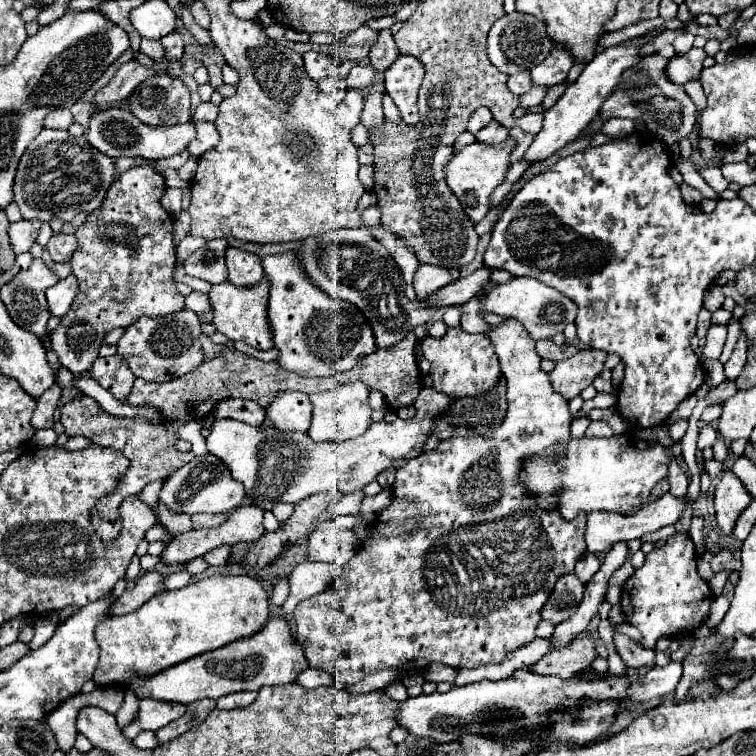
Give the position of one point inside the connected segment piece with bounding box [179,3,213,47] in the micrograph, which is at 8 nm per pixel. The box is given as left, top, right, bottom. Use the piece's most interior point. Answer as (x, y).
(201, 36)

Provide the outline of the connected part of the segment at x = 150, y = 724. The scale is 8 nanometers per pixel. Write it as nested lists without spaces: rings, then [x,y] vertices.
[[[141,699],[139,701],[139,715],[137,719],[123,729],[127,739],[135,739],[141,731],[157,731],[167,723],[179,719],[185,713],[185,705],[181,703],[165,703],[155,699]]]

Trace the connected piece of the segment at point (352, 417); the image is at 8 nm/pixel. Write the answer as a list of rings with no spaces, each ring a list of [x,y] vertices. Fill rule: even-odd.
[[[349,383],[341,385],[327,393],[309,395],[313,403],[313,421],[309,429],[309,437],[313,441],[349,441],[363,435],[371,427],[371,407],[369,407],[369,389],[365,383]]]

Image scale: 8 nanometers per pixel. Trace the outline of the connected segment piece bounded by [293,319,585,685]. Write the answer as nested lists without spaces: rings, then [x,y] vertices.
[[[509,319],[509,321],[501,323],[499,327],[493,327],[489,333],[489,339],[495,345],[501,373],[507,379],[509,409],[507,409],[507,417],[501,423],[501,427],[495,433],[483,435],[483,437],[445,439],[445,441],[441,441],[441,447],[437,451],[425,451],[419,457],[411,459],[407,465],[399,467],[397,479],[391,487],[393,489],[391,505],[379,513],[379,517],[373,523],[373,535],[369,539],[365,539],[365,543],[361,543],[361,549],[345,565],[345,569],[343,569],[341,577],[335,581],[333,589],[329,585],[319,595],[309,597],[295,607],[295,613],[293,613],[295,623],[297,623],[295,639],[297,639],[297,643],[303,643],[303,651],[305,651],[309,667],[327,671],[339,683],[353,685],[353,683],[361,681],[363,677],[383,671],[383,669],[421,671],[421,669],[427,669],[429,663],[435,663],[435,661],[451,665],[455,669],[473,669],[473,667],[487,665],[487,663],[501,663],[507,653],[517,651],[535,639],[535,629],[541,621],[541,609],[547,603],[547,599],[553,591],[553,585],[557,583],[557,579],[561,575],[573,573],[575,563],[585,553],[585,541],[583,541],[585,515],[579,515],[579,519],[573,519],[573,521],[565,521],[565,519],[559,519],[559,515],[555,515],[555,511],[539,511],[539,505],[535,503],[535,499],[531,499],[529,495],[523,495],[523,487],[519,487],[519,483],[515,483],[515,475],[519,473],[519,459],[523,459],[523,455],[539,453],[539,451],[551,447],[551,443],[559,443],[569,437],[569,425],[571,425],[573,415],[567,407],[567,401],[551,389],[549,375],[539,365],[541,357],[535,351],[535,341],[527,335],[523,325]]]

